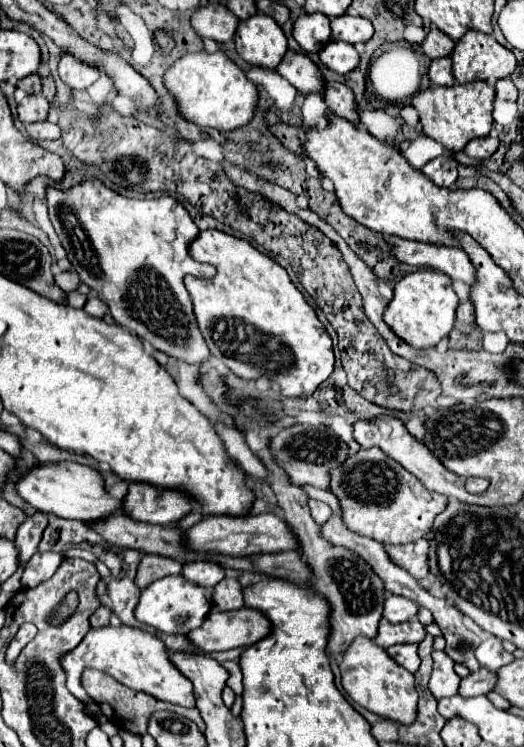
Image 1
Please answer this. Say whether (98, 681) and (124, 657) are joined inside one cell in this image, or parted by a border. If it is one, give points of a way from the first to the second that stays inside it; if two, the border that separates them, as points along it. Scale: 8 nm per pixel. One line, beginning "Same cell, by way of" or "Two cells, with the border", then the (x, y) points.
Two cells, with the border (90, 699), (90, 696), (88, 696), (88, 693), (81, 685), (81, 675), (87, 667), (101, 670), (124, 685)

